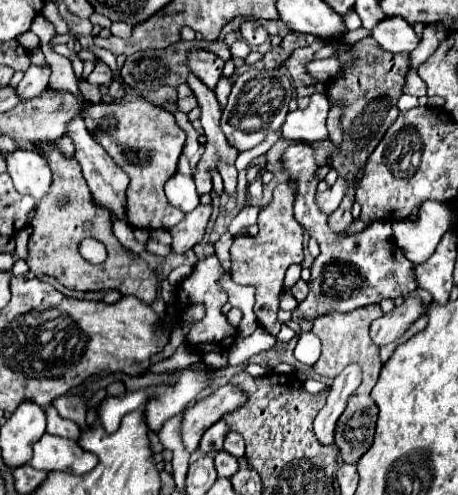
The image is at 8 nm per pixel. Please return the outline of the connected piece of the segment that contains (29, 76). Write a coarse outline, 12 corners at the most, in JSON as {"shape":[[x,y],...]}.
{"shape":[[30,66],[20,80],[20,100],[40,96],[48,88],[50,68]]}

